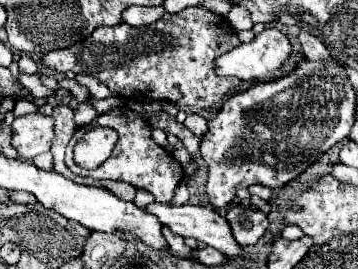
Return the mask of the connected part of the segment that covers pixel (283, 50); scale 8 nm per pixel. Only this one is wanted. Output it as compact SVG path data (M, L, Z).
M271 27L271 29L265 29L263 33L259 33L251 43L241 43L233 51L221 55L215 63L217 65L217 75L237 77L241 81L263 81L267 75L279 73L283 69L283 65L291 57L291 51L293 51L293 47L291 47L289 39L279 29Z

